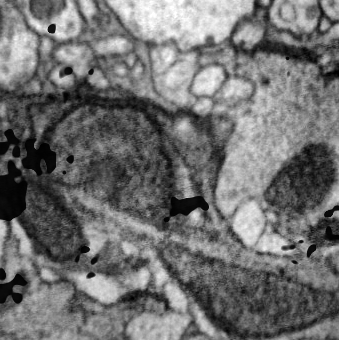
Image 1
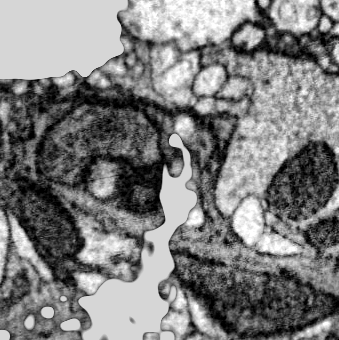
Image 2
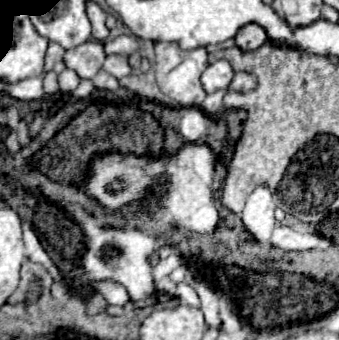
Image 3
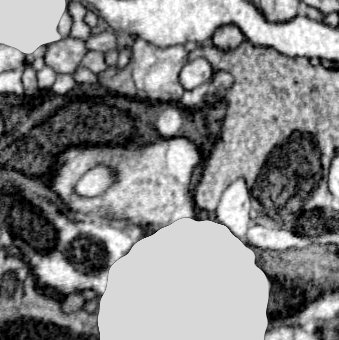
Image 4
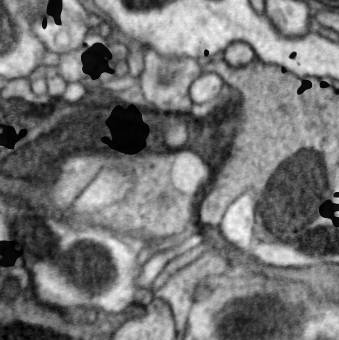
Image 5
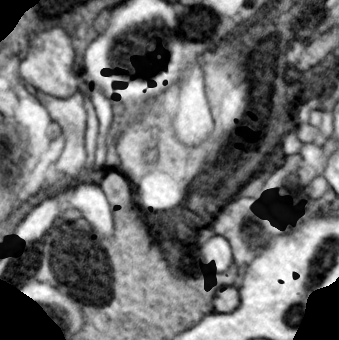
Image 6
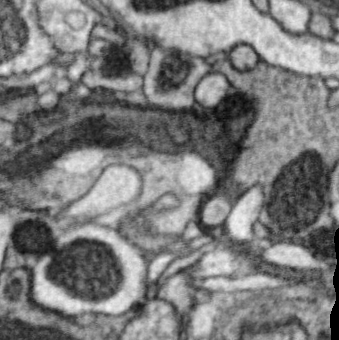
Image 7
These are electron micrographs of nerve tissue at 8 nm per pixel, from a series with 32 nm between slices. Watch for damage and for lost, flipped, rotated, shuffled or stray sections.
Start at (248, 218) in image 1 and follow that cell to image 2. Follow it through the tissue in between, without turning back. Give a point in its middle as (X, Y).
(248, 222)

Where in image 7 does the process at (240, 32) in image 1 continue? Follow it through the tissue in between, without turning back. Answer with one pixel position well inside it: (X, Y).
(244, 58)

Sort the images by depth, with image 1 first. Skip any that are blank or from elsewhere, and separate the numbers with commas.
1, 2, 3, 4, 5, 6, 7

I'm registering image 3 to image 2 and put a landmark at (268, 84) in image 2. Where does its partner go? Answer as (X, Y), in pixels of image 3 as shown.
(274, 79)

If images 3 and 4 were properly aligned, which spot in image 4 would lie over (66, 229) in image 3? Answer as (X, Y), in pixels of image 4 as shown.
(40, 224)

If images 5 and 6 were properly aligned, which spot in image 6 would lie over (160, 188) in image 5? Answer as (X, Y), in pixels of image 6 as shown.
(164, 158)

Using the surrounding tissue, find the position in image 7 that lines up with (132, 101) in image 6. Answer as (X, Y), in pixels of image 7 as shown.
(133, 247)

